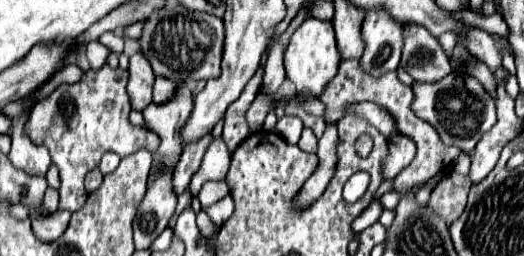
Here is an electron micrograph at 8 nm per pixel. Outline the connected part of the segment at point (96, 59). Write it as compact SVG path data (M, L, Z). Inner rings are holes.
M92 40L86 46L86 56L90 60L90 66L102 66L106 62L108 54L110 54L110 50L106 46L102 46L98 40Z

